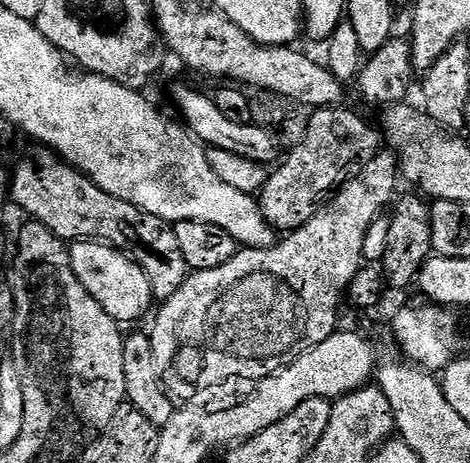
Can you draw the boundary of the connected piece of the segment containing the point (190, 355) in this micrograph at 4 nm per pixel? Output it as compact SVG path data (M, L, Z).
M380 150L378 155L373 157L373 161L369 161L369 165L363 167L361 174L356 175L347 180L347 186L340 189L338 195L330 200L326 205L317 212L311 220L303 227L290 232L284 241L276 242L274 247L247 247L241 249L229 261L225 261L225 265L217 265L217 269L205 269L188 274L187 279L181 285L181 289L177 289L177 293L173 293L173 297L162 300L159 316L155 319L155 328L150 328L149 334L153 341L153 351L157 353L157 361L163 370L163 380L167 386L168 395L179 401L191 399L197 392L209 389L218 383L226 383L228 379L260 379L261 377L269 377L273 373L277 373L283 367L287 367L293 361L297 361L297 357L304 355L310 347L321 345L321 341L325 341L330 335L335 334L339 323L339 291L346 292L353 281L353 277L361 267L364 266L363 246L365 245L365 233L369 233L369 225L373 225L375 220L380 218L382 207L390 208L393 200L396 198L395 186L401 183L401 170L398 158L390 150Z

